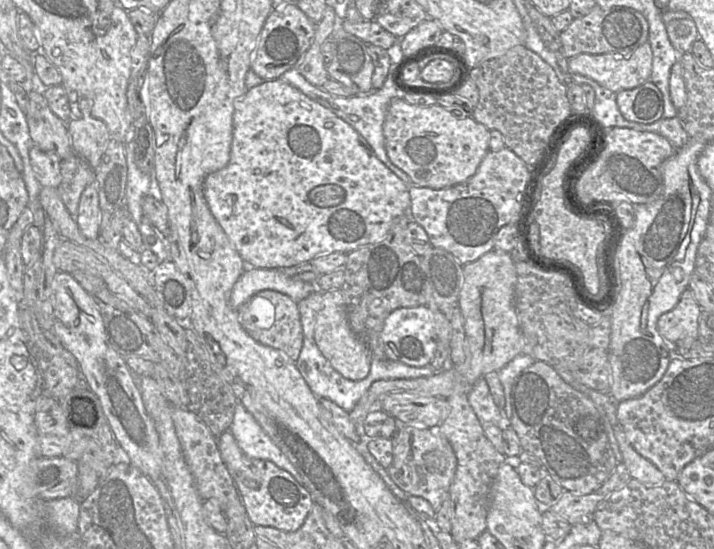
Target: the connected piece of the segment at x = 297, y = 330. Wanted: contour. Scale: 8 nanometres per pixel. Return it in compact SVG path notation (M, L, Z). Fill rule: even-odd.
M262 290L256 296L263 297L274 305L274 323L269 329L260 329L243 321L243 328L260 344L281 350L296 361L303 347L303 329L297 303L286 294L273 290Z

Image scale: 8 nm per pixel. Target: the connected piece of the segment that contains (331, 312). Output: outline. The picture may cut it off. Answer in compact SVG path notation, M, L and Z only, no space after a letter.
M340 289L323 293L322 307L315 321L314 340L332 367L344 378L362 380L369 374L371 352L350 326L344 296Z

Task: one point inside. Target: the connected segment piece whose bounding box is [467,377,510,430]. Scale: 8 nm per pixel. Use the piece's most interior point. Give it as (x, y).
(480, 399)

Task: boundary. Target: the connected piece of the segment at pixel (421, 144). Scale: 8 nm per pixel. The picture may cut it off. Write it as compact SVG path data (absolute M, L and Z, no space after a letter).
M401 98L390 101L383 124L385 149L390 161L404 171L417 187L445 189L466 182L472 177L489 151L490 130L471 116L458 117L436 104L418 107Z

